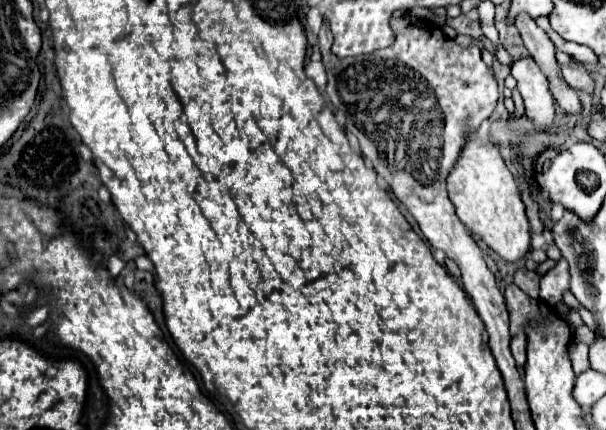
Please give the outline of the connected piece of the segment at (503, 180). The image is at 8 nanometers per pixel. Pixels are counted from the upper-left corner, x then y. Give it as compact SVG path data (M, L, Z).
M478 134L468 138L462 158L456 162L456 168L448 176L448 194L456 206L460 222L484 244L488 244L502 260L518 262L528 252L532 252L530 224L520 200L520 192L516 188L514 174L504 164L492 140L482 140Z

